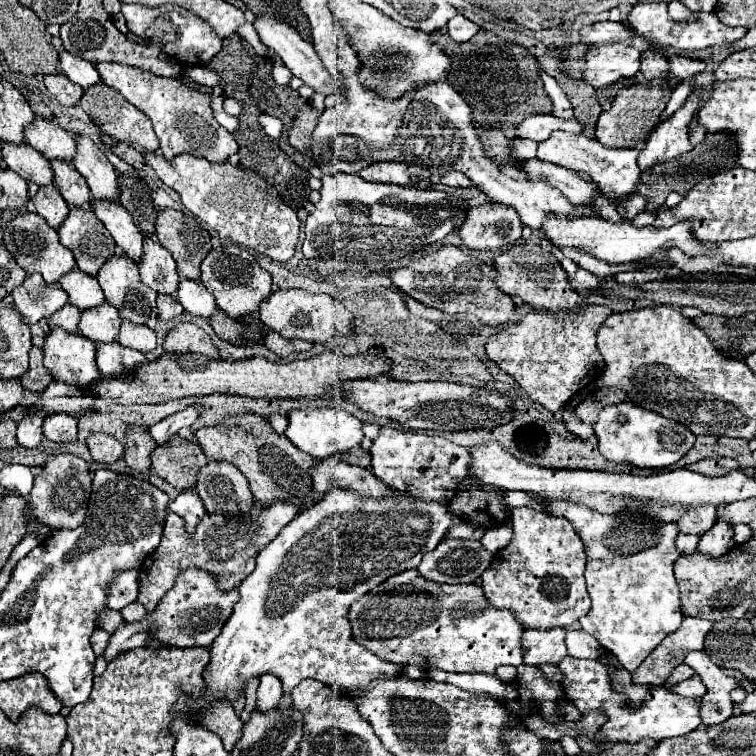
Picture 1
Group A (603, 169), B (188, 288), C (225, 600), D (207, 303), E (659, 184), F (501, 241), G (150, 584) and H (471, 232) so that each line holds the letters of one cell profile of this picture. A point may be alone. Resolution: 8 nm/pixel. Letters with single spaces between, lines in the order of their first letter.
A
B D
C
E
F H
G

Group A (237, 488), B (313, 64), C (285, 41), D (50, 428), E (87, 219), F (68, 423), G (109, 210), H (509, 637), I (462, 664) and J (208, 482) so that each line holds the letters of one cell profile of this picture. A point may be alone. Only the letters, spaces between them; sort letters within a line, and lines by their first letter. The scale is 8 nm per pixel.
A J
B C
D F
E
G
H I

